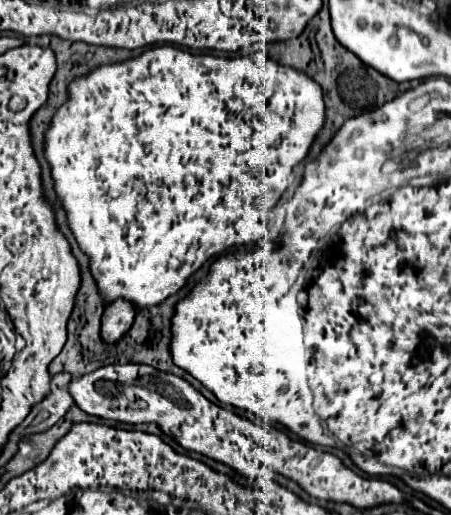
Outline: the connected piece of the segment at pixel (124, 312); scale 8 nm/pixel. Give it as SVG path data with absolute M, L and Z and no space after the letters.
M114 300L106 304L102 316L102 338L104 342L118 342L132 326L136 308L128 300Z

